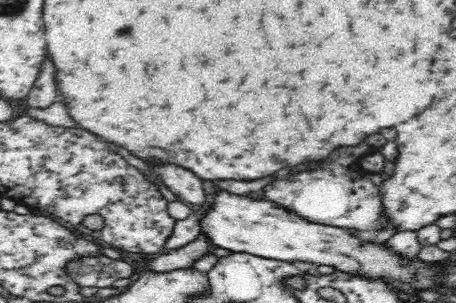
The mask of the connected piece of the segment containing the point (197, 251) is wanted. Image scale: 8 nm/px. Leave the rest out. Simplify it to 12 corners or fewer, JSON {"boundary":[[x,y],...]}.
{"boundary":[[201,232],[195,241],[153,258],[145,269],[167,273],[193,268],[211,253]]}

